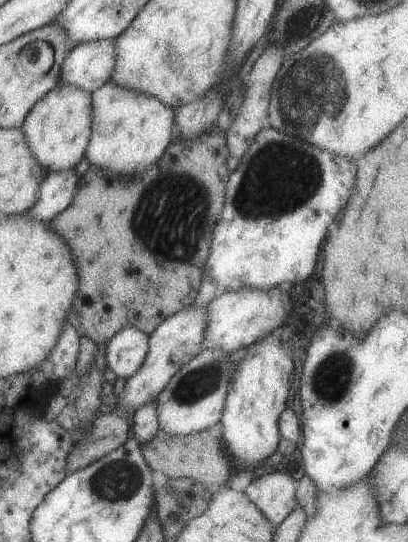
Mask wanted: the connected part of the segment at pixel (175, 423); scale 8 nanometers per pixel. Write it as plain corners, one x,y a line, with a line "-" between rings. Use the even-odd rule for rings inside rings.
222,348
202,350
190,363
183,365
180,371
176,372
157,397
160,430
164,430
168,435
187,436
207,431
209,427
221,421
229,383
238,365
238,362
230,359
231,353

